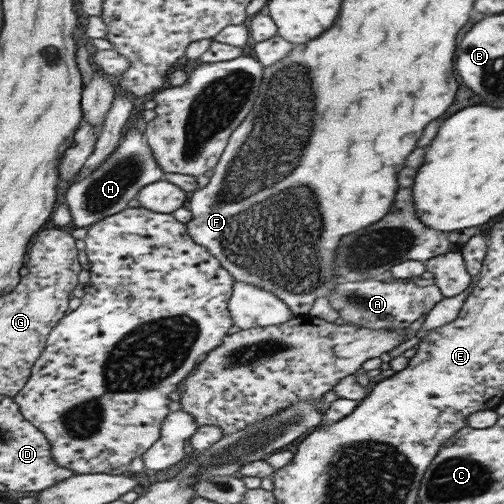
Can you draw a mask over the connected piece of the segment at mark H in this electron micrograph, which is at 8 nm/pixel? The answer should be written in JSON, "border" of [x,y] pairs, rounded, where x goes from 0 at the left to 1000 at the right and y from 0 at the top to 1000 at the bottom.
{"border":[[[268,246],[252,260],[240,290],[220,313],[181,341],[179,349],[169,349],[135,373],[127,405],[137,413],[147,448],[173,454],[206,433],[256,415],[256,401],[272,397],[284,373],[325,357],[325,351],[327,339],[308,315],[286,260]]]}

